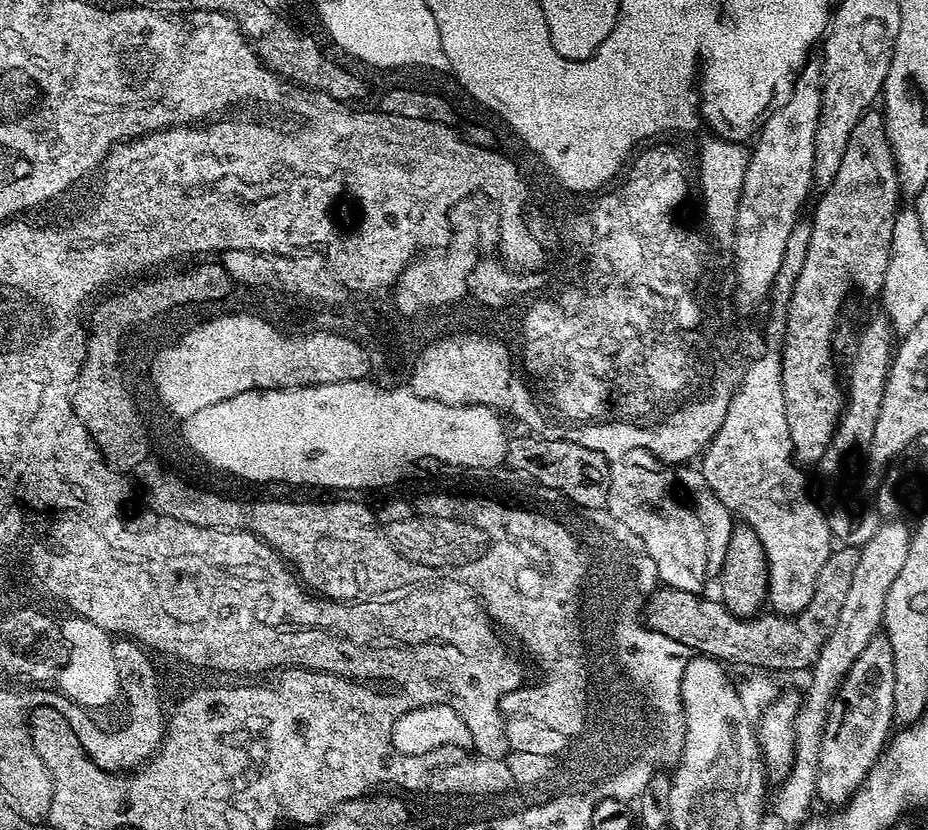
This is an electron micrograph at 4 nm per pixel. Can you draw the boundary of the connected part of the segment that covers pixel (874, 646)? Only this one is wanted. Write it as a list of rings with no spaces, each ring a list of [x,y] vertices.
[[[877,634],[854,659],[832,699],[818,750],[816,796],[819,799],[836,804],[832,806],[847,804],[885,751],[893,731],[892,724],[896,720],[895,678],[895,650],[887,635]]]

